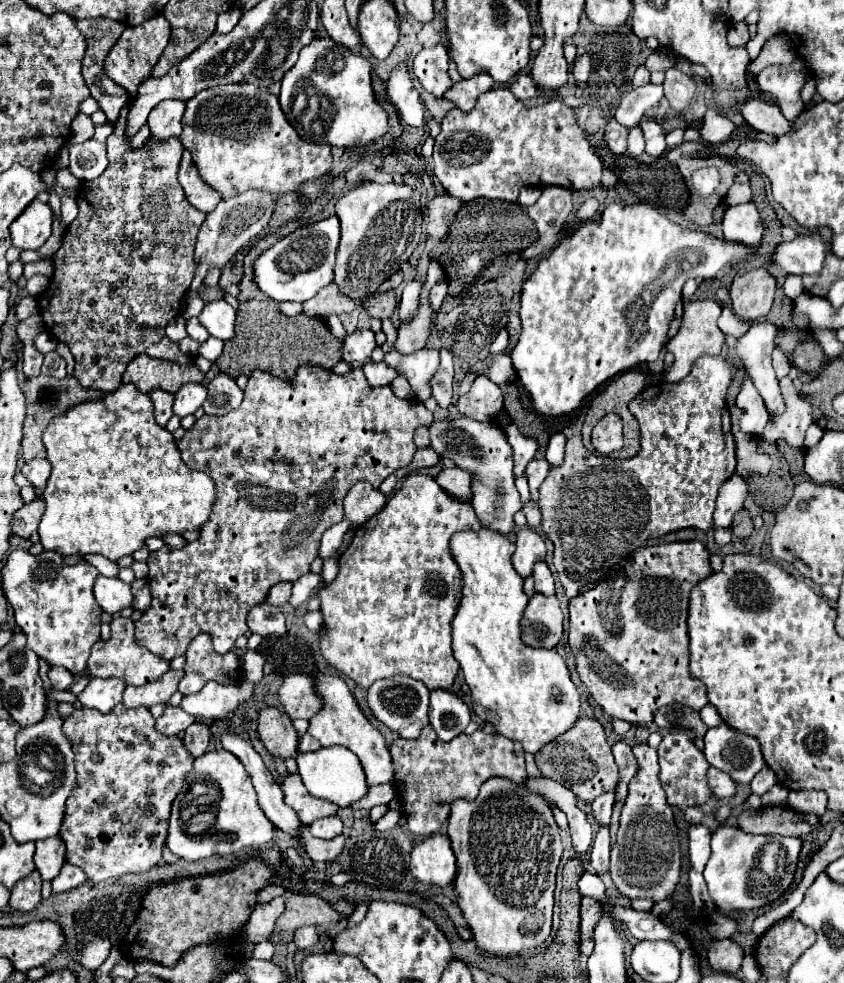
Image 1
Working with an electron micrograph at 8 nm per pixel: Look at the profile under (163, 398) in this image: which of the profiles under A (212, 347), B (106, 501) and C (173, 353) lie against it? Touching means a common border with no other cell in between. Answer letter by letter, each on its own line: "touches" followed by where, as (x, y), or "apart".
A: apart
B: touches (154, 412)
C: apart

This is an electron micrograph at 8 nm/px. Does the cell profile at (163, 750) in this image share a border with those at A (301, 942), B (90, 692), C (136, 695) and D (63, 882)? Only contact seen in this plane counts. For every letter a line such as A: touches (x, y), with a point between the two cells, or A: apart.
A: apart
B: touches (99, 709)
C: touches (135, 707)
D: touches (78, 867)

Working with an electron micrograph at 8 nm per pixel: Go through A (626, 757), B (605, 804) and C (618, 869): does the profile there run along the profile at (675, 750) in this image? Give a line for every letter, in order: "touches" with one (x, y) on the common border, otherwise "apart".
A: apart
B: apart
C: touches (659, 779)

